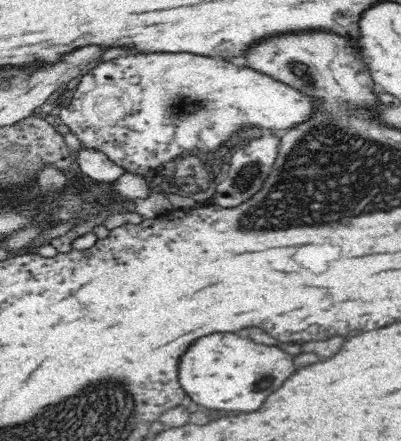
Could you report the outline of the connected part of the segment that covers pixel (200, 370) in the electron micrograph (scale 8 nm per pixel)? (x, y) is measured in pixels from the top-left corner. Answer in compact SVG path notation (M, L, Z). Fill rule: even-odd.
M210 334L194 340L178 362L178 382L186 396L210 410L254 412L262 406L266 396L282 386L294 372L292 354L278 346L256 344L236 334Z

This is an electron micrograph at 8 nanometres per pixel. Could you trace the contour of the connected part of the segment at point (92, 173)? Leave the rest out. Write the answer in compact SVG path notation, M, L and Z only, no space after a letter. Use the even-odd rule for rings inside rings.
M82 144L77 148L74 156L75 170L83 176L90 176L94 181L116 181L126 169L112 162L102 153L102 150L90 149Z

